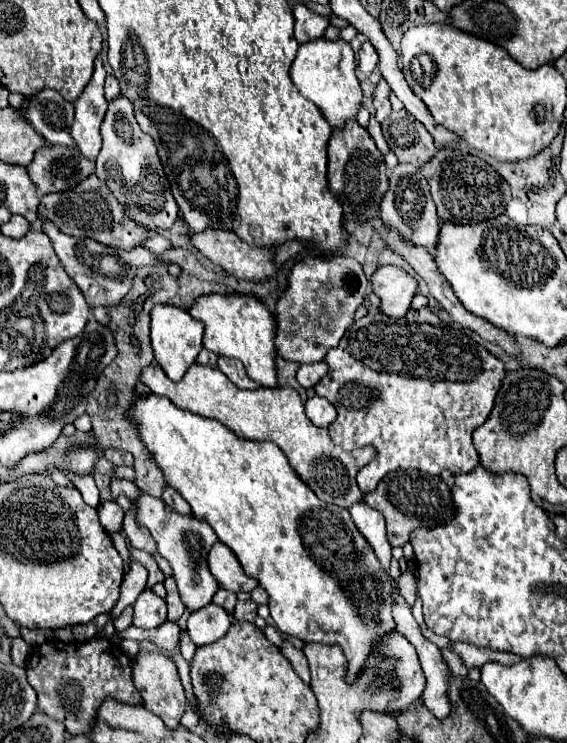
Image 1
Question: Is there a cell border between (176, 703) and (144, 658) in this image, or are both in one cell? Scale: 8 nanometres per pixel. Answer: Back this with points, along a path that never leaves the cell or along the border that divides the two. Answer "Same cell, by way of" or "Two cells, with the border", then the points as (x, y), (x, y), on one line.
Same cell, by way of (174, 703), (167, 676)

